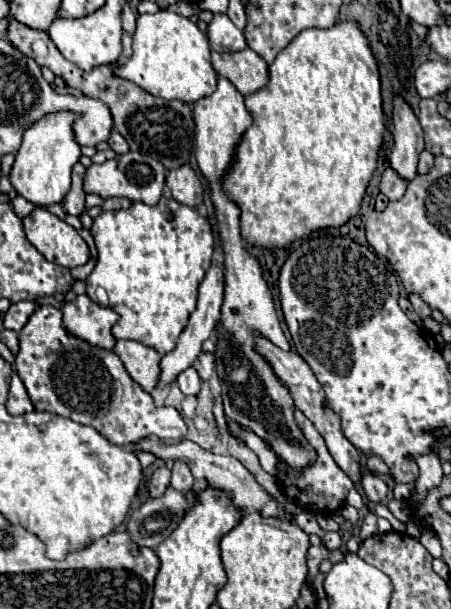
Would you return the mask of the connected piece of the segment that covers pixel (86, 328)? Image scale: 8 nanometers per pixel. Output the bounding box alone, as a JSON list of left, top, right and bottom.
[61,294,119,350]

